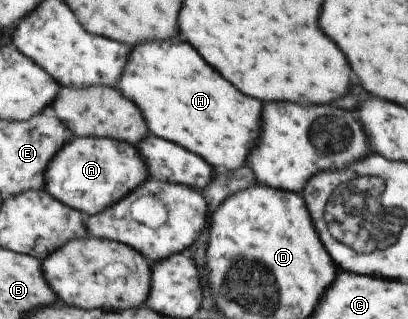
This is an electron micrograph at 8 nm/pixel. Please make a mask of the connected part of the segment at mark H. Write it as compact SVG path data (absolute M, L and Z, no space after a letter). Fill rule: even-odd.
M178 38L168 42L146 42L136 46L118 82L118 88L126 98L130 98L140 108L154 136L184 146L186 150L200 155L206 162L212 164L212 167L226 166L230 169L239 169L246 166L246 158L252 146L256 146L260 140L262 102L234 88L226 78L222 78L216 70L212 70L212 66L208 66L204 58L196 54L196 50L188 42L180 42Z

